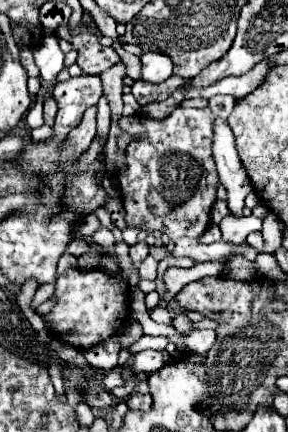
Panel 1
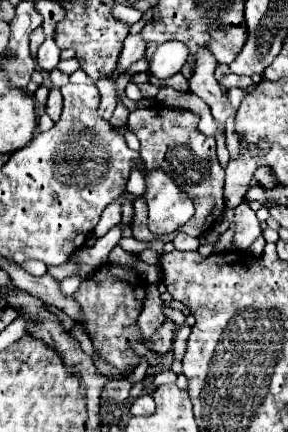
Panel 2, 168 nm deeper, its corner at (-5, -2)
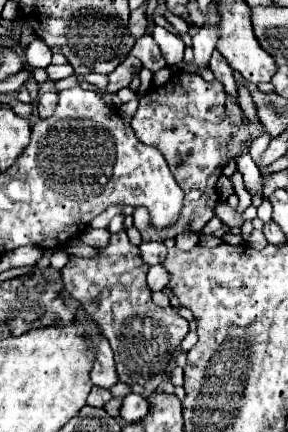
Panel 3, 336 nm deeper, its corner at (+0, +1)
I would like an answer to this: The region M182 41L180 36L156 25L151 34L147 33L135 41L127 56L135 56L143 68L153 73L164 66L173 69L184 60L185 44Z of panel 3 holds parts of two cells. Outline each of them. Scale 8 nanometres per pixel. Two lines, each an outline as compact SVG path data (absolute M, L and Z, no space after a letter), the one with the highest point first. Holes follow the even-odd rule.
M157 25L153 28L151 35L155 44L158 44L163 60L169 68L173 69L183 63L185 44L180 36Z
M148 33L142 36L140 40L135 41L127 56L135 56L135 58L140 60L143 68L148 68L153 73L167 66L165 60L163 60L162 53L160 53L158 44L155 44L152 35Z

